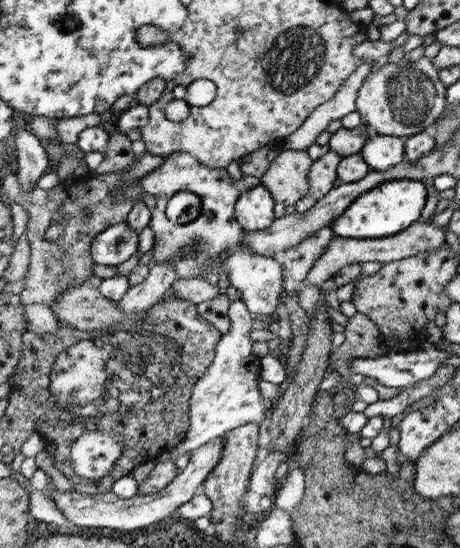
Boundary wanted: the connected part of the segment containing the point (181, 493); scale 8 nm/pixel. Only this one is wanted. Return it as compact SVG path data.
M219 436L213 437L209 442L203 443L199 448L192 450L189 454L190 458L187 466L173 479L172 484L159 492L153 492L153 494L138 494L133 498L124 499L118 497L113 491L94 495L78 493L75 490L60 492L50 478L46 481L43 492L53 500L57 510L63 513L70 524L77 528L89 529L95 527L112 528L114 531L122 530L124 532L137 531L153 524L153 522L171 516L179 506L189 502L202 489L203 482L207 480L209 474L219 464L221 454L223 454L223 446L225 446L225 437Z

